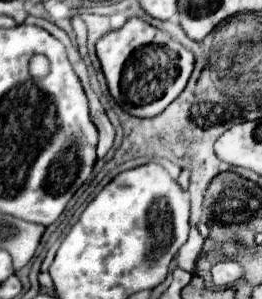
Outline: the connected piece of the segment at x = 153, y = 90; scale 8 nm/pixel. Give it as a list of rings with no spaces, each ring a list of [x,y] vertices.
[[[133,18],[133,22],[103,36],[97,42],[97,58],[109,94],[125,112],[137,118],[159,116],[181,94],[193,72],[193,54],[141,18]]]

